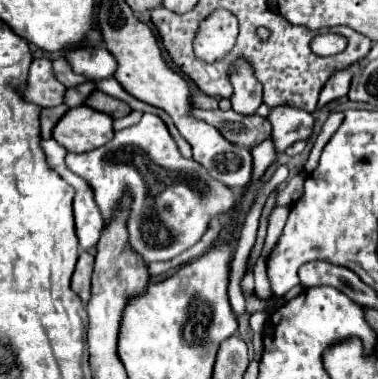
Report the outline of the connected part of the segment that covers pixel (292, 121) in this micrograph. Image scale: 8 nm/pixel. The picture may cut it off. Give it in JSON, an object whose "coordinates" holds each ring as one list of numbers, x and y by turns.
{"coordinates":[[276,107,268,115,274,131,274,143,282,153,296,141,308,141,314,127,314,117,308,111,294,109,294,107]]}

